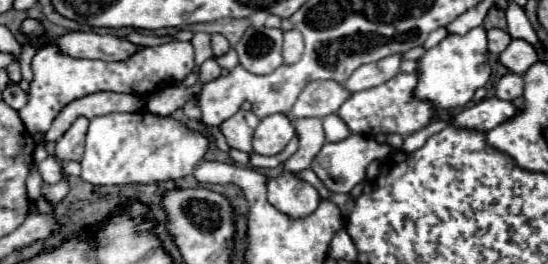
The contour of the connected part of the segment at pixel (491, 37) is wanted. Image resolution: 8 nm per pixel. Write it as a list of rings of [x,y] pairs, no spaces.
[[[491,29],[491,31],[487,31],[487,41],[489,41],[489,53],[499,55],[509,45],[511,35],[507,31],[501,31],[501,29]]]

